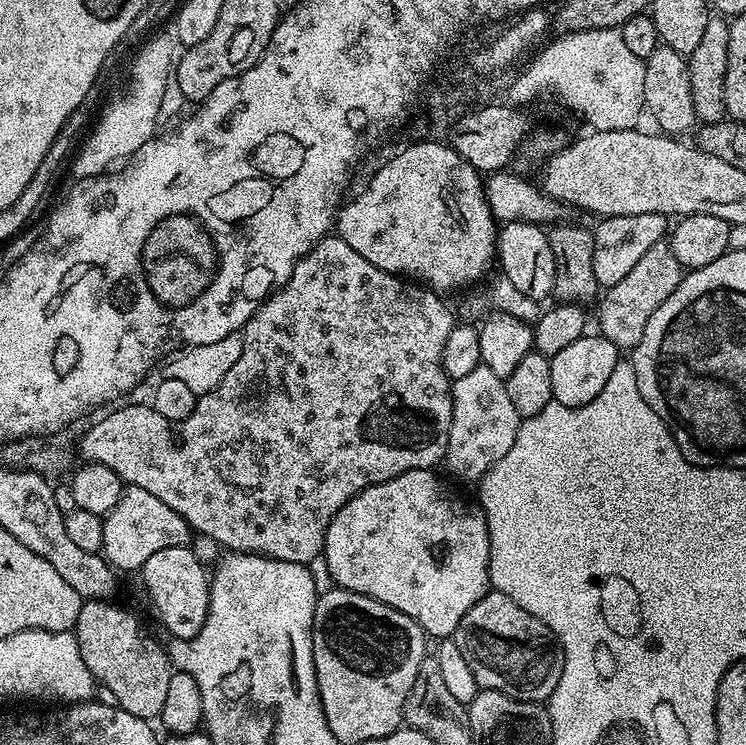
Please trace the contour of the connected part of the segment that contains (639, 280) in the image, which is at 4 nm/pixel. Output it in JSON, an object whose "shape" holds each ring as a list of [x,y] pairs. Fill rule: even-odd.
{"shape":[[[667,239],[654,242],[642,259],[635,264],[614,287],[607,289],[599,297],[600,304],[600,332],[616,348],[631,350],[642,342],[642,334],[646,334],[646,322],[650,322],[650,314],[674,294],[674,290],[680,284],[682,269],[678,258],[674,258],[671,243]],[[604,296],[604,297],[603,297]]]}

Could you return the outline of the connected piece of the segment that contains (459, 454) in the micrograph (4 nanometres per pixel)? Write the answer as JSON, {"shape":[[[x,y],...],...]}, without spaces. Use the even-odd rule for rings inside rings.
{"shape":[[[481,366],[470,370],[466,378],[458,378],[452,385],[452,421],[446,455],[449,470],[460,480],[478,482],[514,446],[521,419],[510,403],[504,381],[489,368]]]}

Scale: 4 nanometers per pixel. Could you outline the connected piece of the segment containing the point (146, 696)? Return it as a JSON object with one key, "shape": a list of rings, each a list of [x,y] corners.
{"shape":[[[84,600],[83,603],[81,603],[74,635],[78,642],[78,650],[82,650],[82,662],[86,662],[86,670],[90,670],[93,681],[95,681],[97,685],[104,684],[105,690],[113,696],[109,697],[115,701],[119,708],[126,710],[126,714],[134,714],[134,718],[142,718],[149,722],[155,721],[160,715],[162,705],[166,702],[166,689],[170,687],[170,678],[172,677],[174,669],[169,661],[165,645],[163,643],[159,644],[159,642],[140,625],[140,620],[134,613],[127,612],[126,609],[119,608],[118,605],[112,603],[116,602],[109,602],[108,600]]]}

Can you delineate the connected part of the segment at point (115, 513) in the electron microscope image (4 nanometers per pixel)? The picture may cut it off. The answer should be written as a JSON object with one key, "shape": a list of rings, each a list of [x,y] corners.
{"shape":[[[131,486],[125,487],[118,506],[114,506],[102,521],[102,555],[113,569],[121,573],[143,569],[150,554],[158,554],[158,550],[166,550],[170,546],[185,546],[194,536],[185,520],[170,510],[162,498],[154,498],[154,494]]]}

